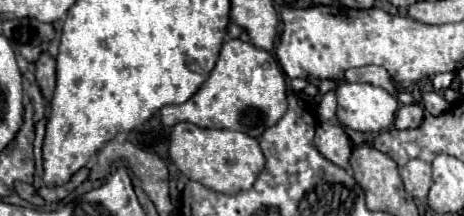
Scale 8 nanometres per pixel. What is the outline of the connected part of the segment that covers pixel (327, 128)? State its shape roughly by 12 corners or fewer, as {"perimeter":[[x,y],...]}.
{"perimeter":[[319,124],[313,146],[349,168],[351,142],[339,124]]}

